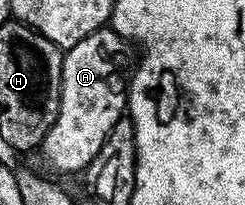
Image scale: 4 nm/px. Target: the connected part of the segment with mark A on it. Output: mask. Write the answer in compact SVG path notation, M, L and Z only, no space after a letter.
M105 28L90 32L78 44L63 51L62 84L60 85L60 111L50 128L46 132L42 143L44 158L56 170L64 174L76 174L87 171L89 164L102 152L102 144L106 144L106 136L110 136L110 128L118 124L118 120L125 117L128 108L128 79L134 69L133 47L118 31Z

